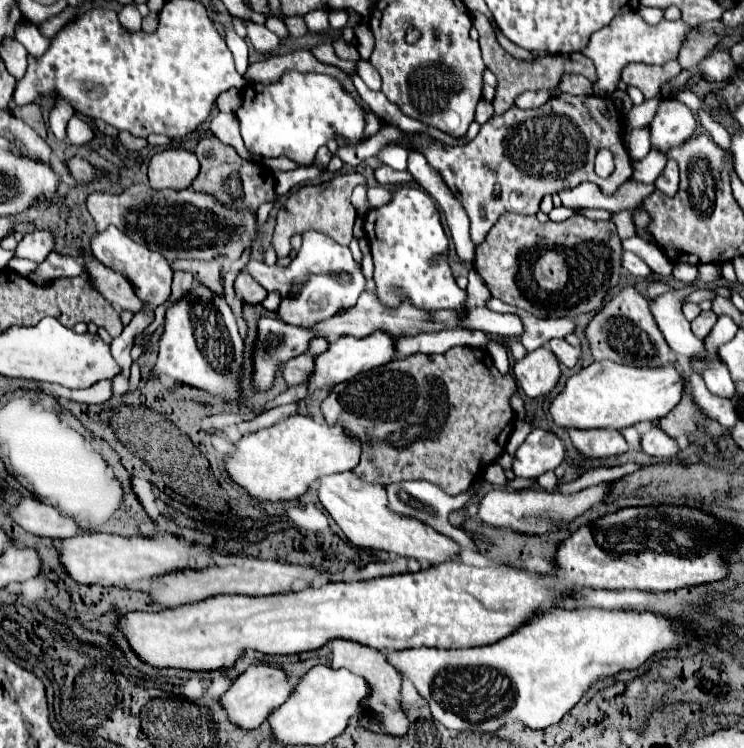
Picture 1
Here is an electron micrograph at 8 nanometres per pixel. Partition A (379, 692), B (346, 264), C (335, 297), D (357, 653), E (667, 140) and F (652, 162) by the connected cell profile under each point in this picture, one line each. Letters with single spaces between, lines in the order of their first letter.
A D
B C
E
F

